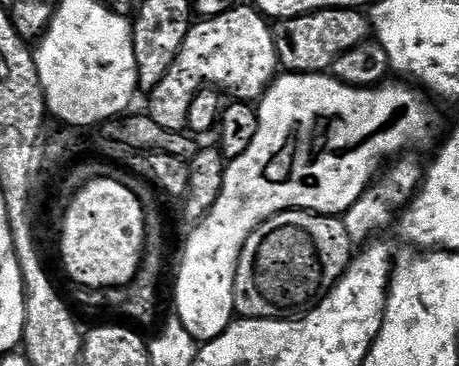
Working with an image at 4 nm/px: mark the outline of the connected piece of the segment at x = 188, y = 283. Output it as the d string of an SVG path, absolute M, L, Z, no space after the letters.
M283 72L263 93L257 103L259 119L253 144L249 144L249 149L241 152L241 156L227 162L221 196L217 196L217 204L209 208L207 215L190 227L191 235L179 258L173 314L181 320L181 324L185 324L189 336L193 336L196 343L211 342L231 326L236 317L233 284L237 280L241 248L245 248L245 240L249 240L249 236L253 236L253 232L265 224L265 220L286 210L312 210L314 214L342 216L349 207L357 204L359 197L375 182L385 164L408 152L415 152L411 150L423 150L426 146L436 145L435 125L439 122L439 114L434 106L436 103L422 89L406 81L391 81L384 81L377 86L350 86L334 78L330 72Z

